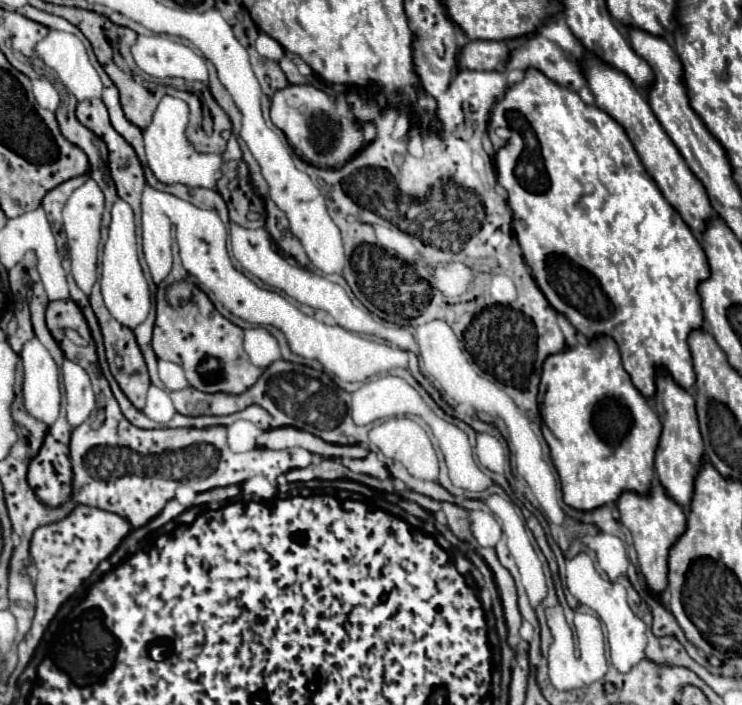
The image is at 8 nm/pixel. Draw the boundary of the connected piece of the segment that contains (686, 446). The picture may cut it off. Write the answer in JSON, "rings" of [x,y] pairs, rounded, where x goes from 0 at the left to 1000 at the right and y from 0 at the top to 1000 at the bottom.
{"rings":[[[889,529],[884,538],[884,563],[881,572],[895,589],[892,600],[892,617],[884,640],[884,677],[900,705],[906,705],[916,719],[927,722],[927,711],[933,711],[933,677],[938,677],[938,660],[943,660],[943,648],[949,648],[949,628],[943,617],[943,606],[938,597],[938,574],[935,560],[930,555],[922,555],[914,549],[906,535],[898,529]]]}

